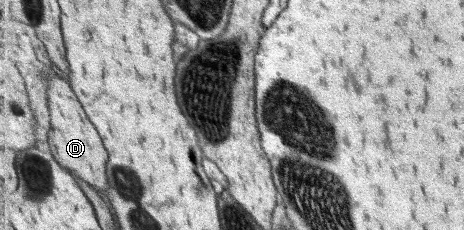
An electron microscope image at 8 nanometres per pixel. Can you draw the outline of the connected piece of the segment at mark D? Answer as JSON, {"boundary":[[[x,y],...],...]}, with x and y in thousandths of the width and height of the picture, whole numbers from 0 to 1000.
{"boundary":[[[114,326],[114,343],[106,343],[106,378],[112,565],[106,574],[106,622],[97,622],[97,639],[114,648],[112,674],[119,696],[136,730],[147,735],[157,765],[196,796],[200,813],[209,813],[209,830],[235,839],[235,770],[231,770],[235,665],[231,665],[233,648],[224,630],[216,570],[194,509],[188,509],[179,452],[170,448],[162,391],[144,361],[144,343]]]}

